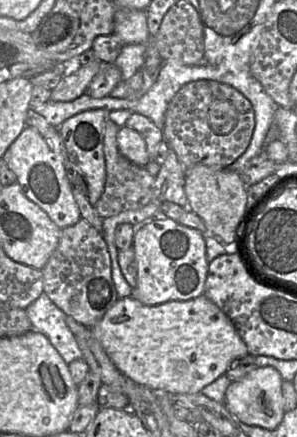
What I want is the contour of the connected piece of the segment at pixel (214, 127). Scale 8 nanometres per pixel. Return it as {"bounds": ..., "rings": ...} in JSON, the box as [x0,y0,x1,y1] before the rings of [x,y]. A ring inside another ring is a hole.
{"bounds":[163,80,254,169],"rings":[[[197,80],[183,85],[170,100],[163,136],[186,169],[196,165],[224,169],[247,150],[254,129],[253,106],[241,92],[214,80]]]}

